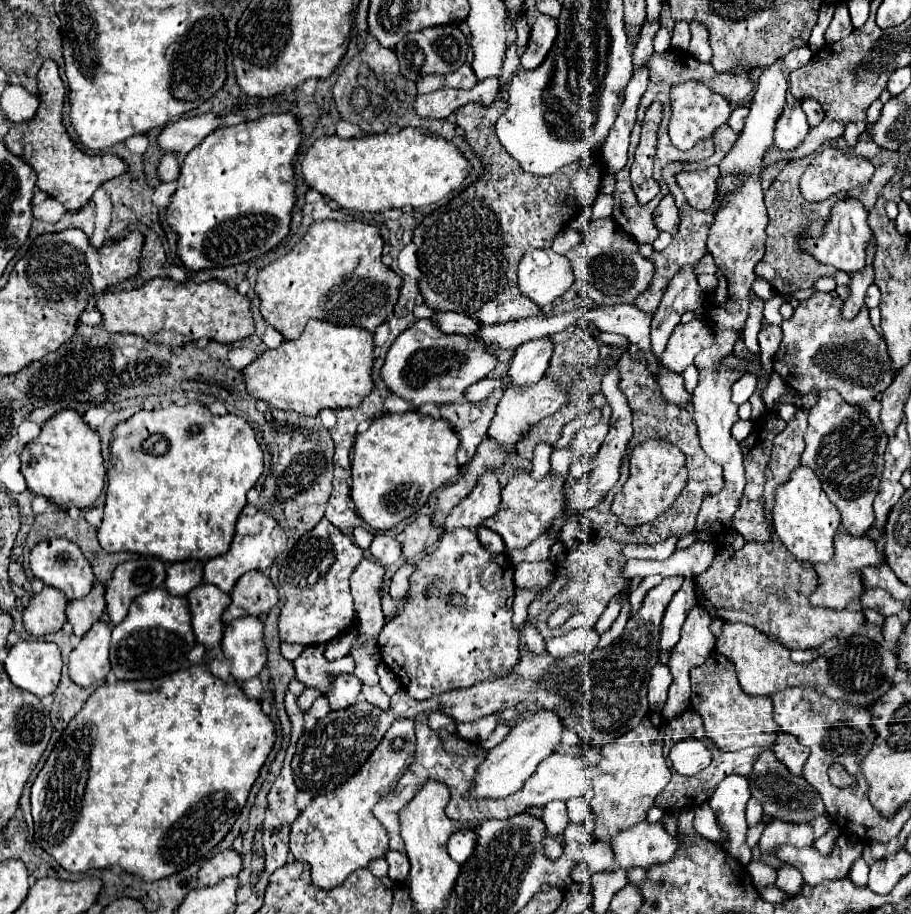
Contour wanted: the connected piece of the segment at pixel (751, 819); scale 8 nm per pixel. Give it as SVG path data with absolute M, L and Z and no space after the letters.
M749 801L747 803L747 813L745 813L745 817L747 817L747 825L749 827L753 827L753 825L759 825L761 821L763 821L763 807L757 803L757 801Z

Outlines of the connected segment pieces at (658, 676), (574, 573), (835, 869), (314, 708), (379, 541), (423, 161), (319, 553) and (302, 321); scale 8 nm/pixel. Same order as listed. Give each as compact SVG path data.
M657 663L653 667L653 673L651 673L651 683L649 683L649 705L651 709L657 709L661 711L665 701L667 701L667 689L671 685L673 677L669 673L669 669L661 663Z
M599 539L599 541L589 541L589 543L581 543L575 551L567 551L567 559L565 559L565 567L561 569L567 577L571 577L569 585L565 587L563 593L559 593L555 597L555 601L549 603L549 607L557 607L559 603L575 603L577 605L577 611L575 615L571 615L561 627L557 629L549 629L547 625L547 617L541 617L537 619L537 627L541 631L541 635L545 639L549 637L555 637L555 635L563 635L563 633L569 633L571 629L575 627L595 627L597 619L601 617L601 613L605 611L609 599L613 595L617 595L617 591L623 587L625 579L617 573L619 567L625 565L625 559L619 555L623 545L619 543L613 543L611 539Z
M841 835L833 847L833 853L823 857L815 847L797 849L793 845L781 845L775 849L775 857L801 871L807 885L817 885L829 879L843 879L849 873L851 863L861 855L859 841Z
M323 695L321 699L317 699L317 701L311 705L309 715L315 717L315 719L321 719L321 717L325 717L327 713L329 713L329 703L325 703L325 695Z
M377 533L375 539L373 539L373 543L371 543L371 553L383 565L393 565L393 563L397 563L397 561L403 559L401 547L403 545L395 537L391 537L387 533Z
M417 127L401 129L399 133L379 133L379 135L367 135L361 139L341 139L337 135L321 137L315 141L305 155L301 163L303 179L311 189L317 189L321 195L331 197L347 211L387 211L387 209L403 209L403 207L425 207L439 199L443 199L447 193L455 191L463 185L463 181L469 177L471 163L465 159L465 155L447 139L437 137L433 133L425 133Z
M321 519L313 531L305 533L279 569L279 585L287 599L279 617L281 639L309 647L327 643L347 631L355 613L353 597L349 593L349 577L363 559L363 549L327 519Z
M317 221L309 227L305 237L281 259L261 269L255 291L261 297L261 313L285 339L297 339L309 319L321 319L335 325L355 325L375 331L387 321L399 299L403 279L381 263L383 237L375 225L361 221Z

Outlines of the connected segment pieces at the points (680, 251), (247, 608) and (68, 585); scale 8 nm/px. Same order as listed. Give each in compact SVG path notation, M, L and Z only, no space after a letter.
M671 163L671 165L663 167L663 171L661 171L663 181L667 183L667 187L669 187L669 191L671 191L671 195L675 197L675 203L677 203L677 207L679 207L681 225L679 225L679 233L673 237L673 241L669 243L669 247L665 247L663 251L653 251L653 255L649 257L649 261L651 261L653 267L655 267L653 279L651 279L649 287L633 301L633 305L635 305L637 309L645 311L645 313L657 311L657 307L659 307L659 303L661 303L661 295L665 293L665 287L667 287L669 279L673 279L673 275L683 267L683 263L697 263L697 261L707 253L707 235L709 235L709 227L711 227L713 221L715 221L717 209L721 207L725 195L729 195L729 193L741 189L741 183L743 183L743 181L741 181L741 175L737 175L737 177L735 177L735 175L721 175L721 177L717 179L717 193L715 193L713 205L711 205L707 211L699 211L699 209L693 209L693 207L685 201L683 191L681 191L679 185L675 183L675 173L681 171L681 169L685 169L681 163Z
M245 573L231 591L231 605L223 613L223 623L229 623L243 615L261 615L279 603L277 589L273 581L261 573Z
M53 539L53 541L43 541L43 543L35 545L35 549L31 551L29 563L31 563L31 571L37 579L41 579L45 585L53 585L53 587L61 589L69 599L81 599L93 589L95 575L93 575L89 561L81 553L81 549L67 539Z

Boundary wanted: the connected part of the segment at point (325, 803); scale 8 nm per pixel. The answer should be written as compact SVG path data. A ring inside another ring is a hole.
M399 719L393 721L381 743L369 755L349 781L341 787L313 797L305 811L291 825L291 853L297 861L311 865L313 883L321 889L333 889L341 885L353 871L363 869L369 861L385 857L389 851L387 831L379 819L373 817L371 809L389 791L389 785L397 783L401 773L407 771L415 755L415 729L413 721Z

